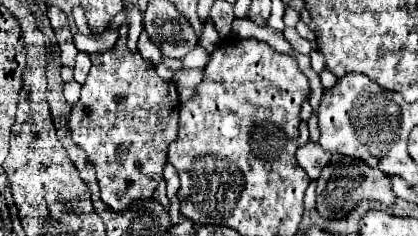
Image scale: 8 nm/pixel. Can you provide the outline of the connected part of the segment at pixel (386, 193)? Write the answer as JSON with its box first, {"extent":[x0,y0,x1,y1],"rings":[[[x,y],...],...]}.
{"extent":[318,158,394,218],"rings":[[[344,158],[342,162],[330,162],[322,168],[322,174],[318,178],[318,212],[324,218],[342,218],[346,216],[360,200],[378,200],[388,206],[394,204],[394,192],[392,182],[386,174],[382,174],[378,168],[368,168],[366,164],[358,160]]]}

